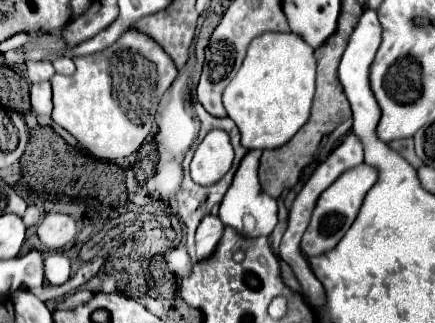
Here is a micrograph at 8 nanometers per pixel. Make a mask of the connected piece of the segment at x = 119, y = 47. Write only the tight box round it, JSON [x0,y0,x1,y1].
[50,31,178,161]

